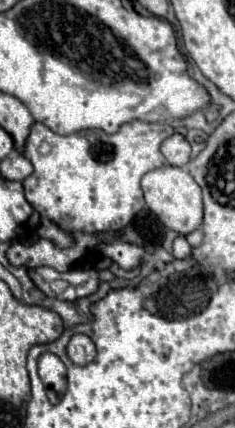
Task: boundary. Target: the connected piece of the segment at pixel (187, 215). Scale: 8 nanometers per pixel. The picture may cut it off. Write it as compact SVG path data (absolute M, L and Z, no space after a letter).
M162 166L158 170L152 170L142 178L142 190L144 190L148 208L160 218L160 222L164 226L172 228L180 236L186 236L200 228L200 224L202 224L202 192L186 168Z

